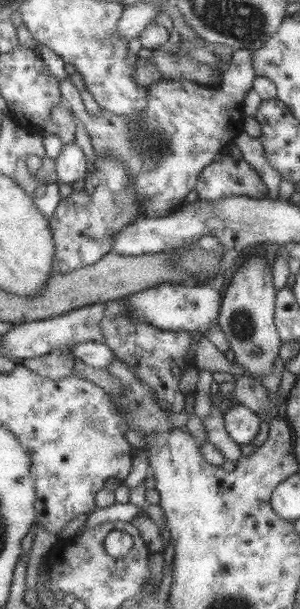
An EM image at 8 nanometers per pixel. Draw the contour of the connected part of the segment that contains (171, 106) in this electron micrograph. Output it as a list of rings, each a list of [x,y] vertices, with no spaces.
[[[234,50],[218,86],[164,78],[150,86],[148,106],[136,118],[105,110],[93,116],[70,79],[62,80],[60,88],[71,111],[85,126],[96,152],[115,156],[127,166],[147,217],[157,218],[179,211],[187,192],[193,190],[198,176],[213,162],[215,154],[242,132],[242,101],[255,78],[251,50]]]

